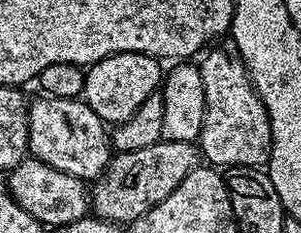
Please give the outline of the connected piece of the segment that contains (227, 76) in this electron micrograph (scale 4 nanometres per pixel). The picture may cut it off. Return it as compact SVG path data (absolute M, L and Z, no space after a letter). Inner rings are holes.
M231 49L210 51L202 56L203 63L198 64L201 85L205 85L205 121L197 140L202 158L216 169L266 168L271 159L271 122L247 76L243 58Z

